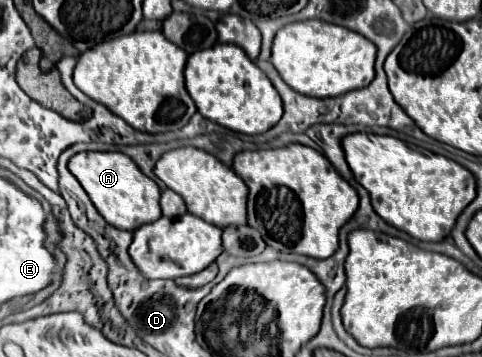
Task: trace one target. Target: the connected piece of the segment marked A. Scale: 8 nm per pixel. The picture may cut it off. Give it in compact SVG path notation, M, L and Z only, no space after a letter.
M76 153L68 161L68 171L78 179L98 213L112 225L124 231L136 231L138 227L152 223L154 219L160 219L160 189L158 185L142 175L132 159L126 159L122 153Z

